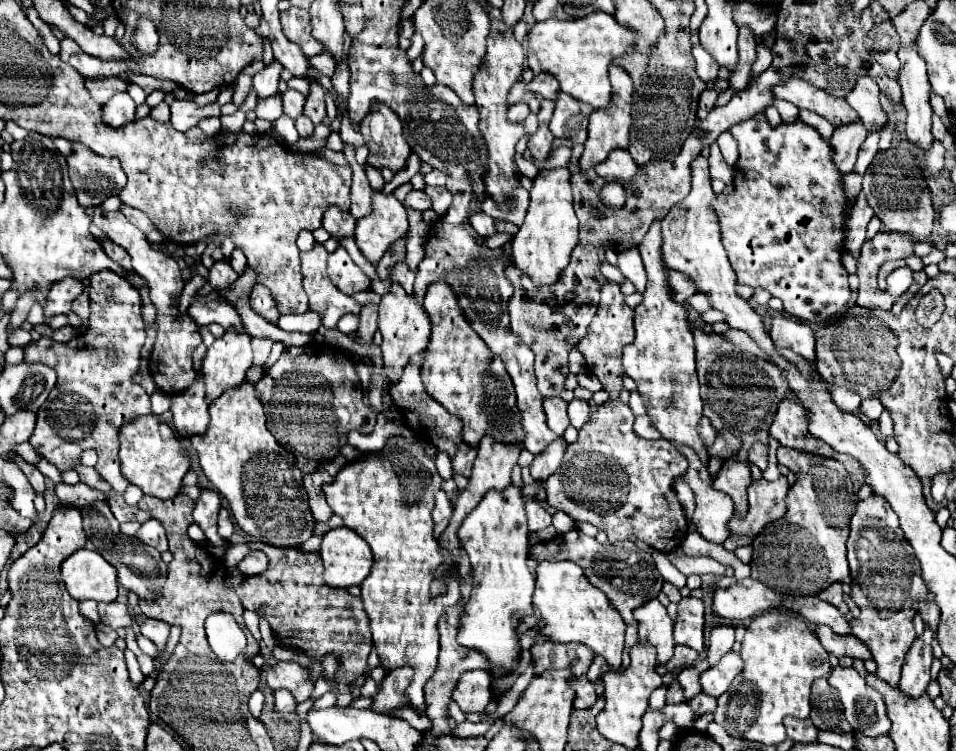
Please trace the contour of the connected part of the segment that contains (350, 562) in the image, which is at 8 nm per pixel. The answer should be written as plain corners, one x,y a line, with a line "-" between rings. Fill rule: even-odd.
347,527
327,531
319,555
325,567
323,583
327,583
327,587
347,589
351,585
359,585
367,577
367,571
371,571
371,549
363,543
363,539
359,539
359,535
355,535
355,531
347,531

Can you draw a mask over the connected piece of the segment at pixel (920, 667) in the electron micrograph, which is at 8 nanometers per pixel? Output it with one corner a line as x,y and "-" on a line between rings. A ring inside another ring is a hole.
925,625
925,633
919,639
915,639
915,643
911,645
911,649
907,653
899,687
911,699
921,697
931,681
929,667
933,661
933,651
931,651
933,637
935,637
935,633

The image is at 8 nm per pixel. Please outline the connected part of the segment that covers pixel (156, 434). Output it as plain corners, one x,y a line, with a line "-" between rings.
143,415
135,423
123,425
119,431
119,459
123,477
137,485
145,495
157,499
171,499
181,487
183,475
189,471
189,457
185,455
181,441
175,437
175,431
159,423
155,415

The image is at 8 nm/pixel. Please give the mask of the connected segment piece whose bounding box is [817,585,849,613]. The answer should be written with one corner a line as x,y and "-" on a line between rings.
831,585
831,587
823,589
817,597
819,597
821,601
827,601
827,603
835,605
841,613
847,613
847,611
849,611
849,609
847,609
847,605
845,605
845,601
843,601
843,591
841,591
841,585

